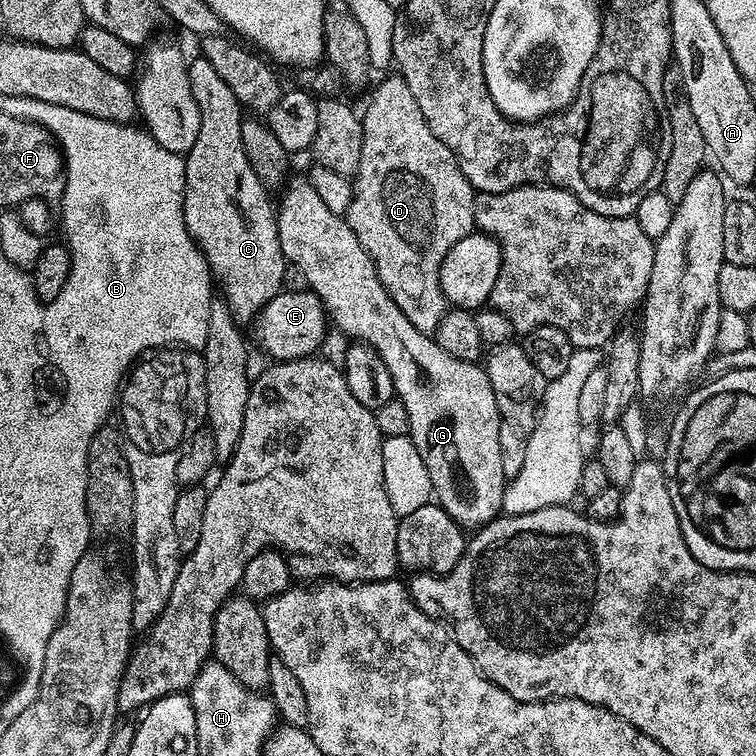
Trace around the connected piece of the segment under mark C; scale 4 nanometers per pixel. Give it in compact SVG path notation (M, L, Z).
M189 59L187 65L190 94L194 94L194 102L198 102L200 125L194 146L184 156L184 221L193 242L208 263L208 271L212 273L228 309L237 321L251 321L264 309L266 302L282 291L284 284L286 261L277 240L274 204L268 201L269 193L264 183L258 174L254 174L246 150L242 150L242 109L230 86L218 78L218 70L214 70L208 60Z

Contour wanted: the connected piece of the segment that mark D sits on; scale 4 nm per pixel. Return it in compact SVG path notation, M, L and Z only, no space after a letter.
M398 74L391 75L373 90L368 109L362 112L362 158L354 177L354 195L346 219L366 254L370 254L376 277L390 298L419 332L427 333L446 311L440 289L442 262L450 246L474 230L474 189L462 174L456 155L434 138L430 126L426 126L426 118L422 118L422 110L418 110L418 102L414 102L404 79Z

